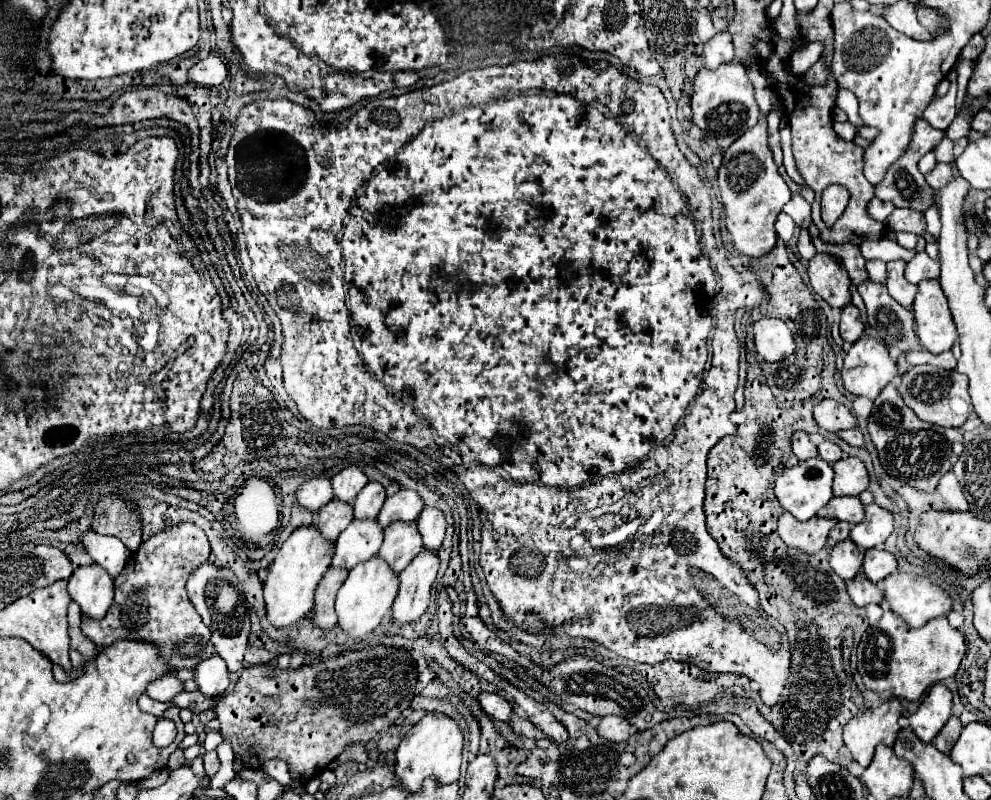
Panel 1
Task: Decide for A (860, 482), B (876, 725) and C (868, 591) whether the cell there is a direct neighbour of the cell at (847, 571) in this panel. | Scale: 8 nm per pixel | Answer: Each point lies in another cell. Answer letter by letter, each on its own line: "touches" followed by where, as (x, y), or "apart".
A: apart
B: apart
C: touches (854, 576)

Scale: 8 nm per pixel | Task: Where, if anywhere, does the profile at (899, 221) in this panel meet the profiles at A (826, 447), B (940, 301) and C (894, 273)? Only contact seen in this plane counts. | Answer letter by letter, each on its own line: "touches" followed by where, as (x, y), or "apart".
A: apart
B: apart
C: apart

